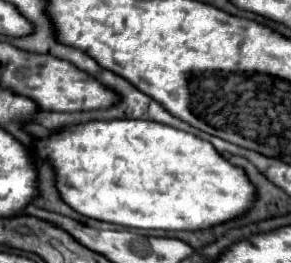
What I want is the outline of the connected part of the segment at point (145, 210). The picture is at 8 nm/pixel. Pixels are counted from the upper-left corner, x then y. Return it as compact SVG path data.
M111 120L87 122L59 130L47 140L37 140L33 148L37 158L49 158L57 172L61 198L79 214L119 226L141 230L207 230L217 224L245 216L255 200L257 190L247 172L233 166L209 142L147 120Z

